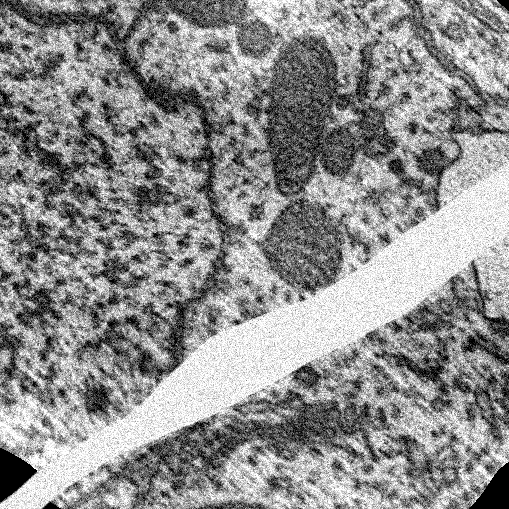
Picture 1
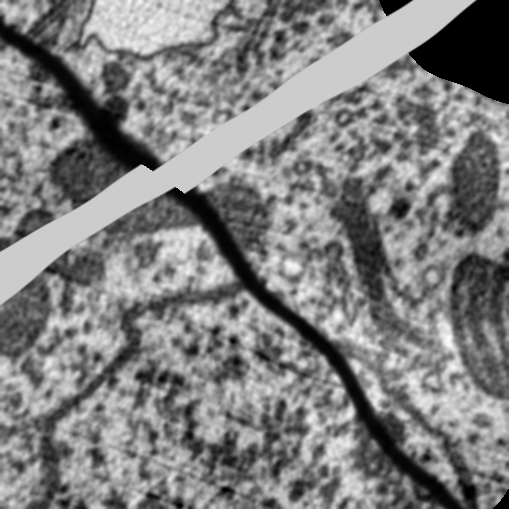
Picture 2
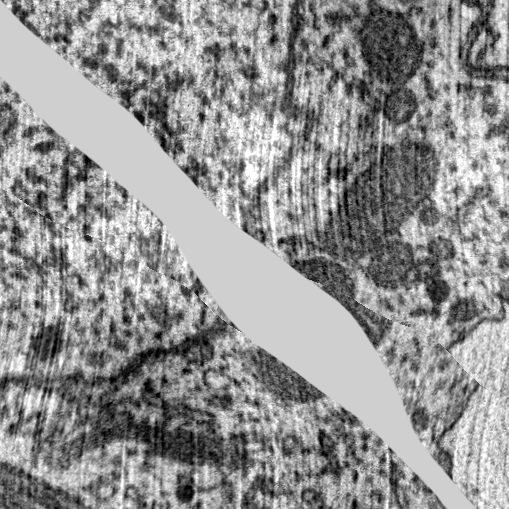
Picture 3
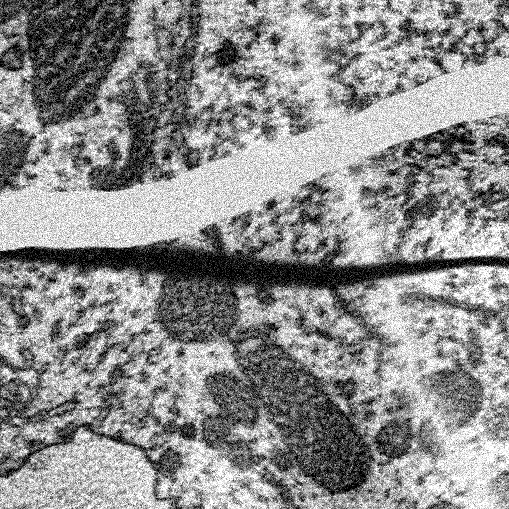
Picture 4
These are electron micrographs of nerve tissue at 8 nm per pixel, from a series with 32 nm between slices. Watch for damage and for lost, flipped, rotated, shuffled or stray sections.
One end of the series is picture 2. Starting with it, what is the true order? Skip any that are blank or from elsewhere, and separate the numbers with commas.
2, 3, 4, 1

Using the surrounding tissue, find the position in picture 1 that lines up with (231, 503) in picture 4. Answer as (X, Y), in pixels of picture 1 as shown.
(412, 94)

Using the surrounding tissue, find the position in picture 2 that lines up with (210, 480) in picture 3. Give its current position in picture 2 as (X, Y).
(381, 195)

